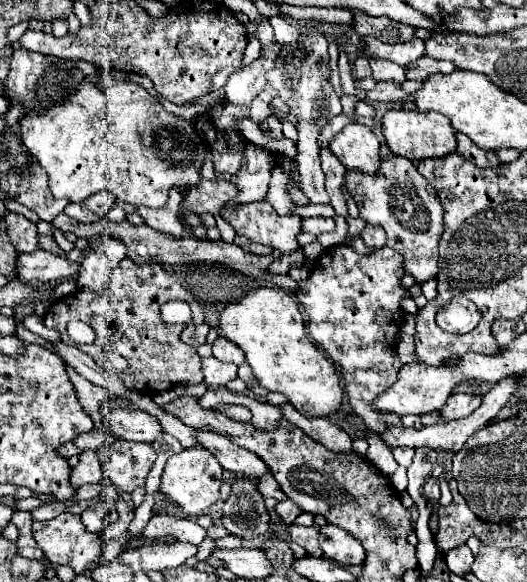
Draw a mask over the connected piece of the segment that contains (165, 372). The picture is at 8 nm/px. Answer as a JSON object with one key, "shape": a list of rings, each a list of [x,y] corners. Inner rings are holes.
{"shape":[[[124,259],[114,269],[114,275],[102,295],[80,289],[74,295],[60,297],[48,307],[42,321],[46,327],[56,329],[62,341],[70,341],[70,337],[66,335],[68,321],[78,319],[88,323],[94,329],[96,339],[92,345],[86,345],[86,353],[96,361],[96,365],[114,371],[106,363],[102,343],[118,345],[118,353],[128,361],[128,367],[116,375],[122,379],[126,389],[156,395],[176,385],[194,385],[204,381],[198,351],[180,339],[180,333],[186,325],[170,325],[160,317],[160,307],[170,299],[188,301],[192,307],[192,323],[204,323],[202,307],[196,303],[192,293],[188,293],[170,273],[166,273],[162,265],[136,265],[130,259]]]}

